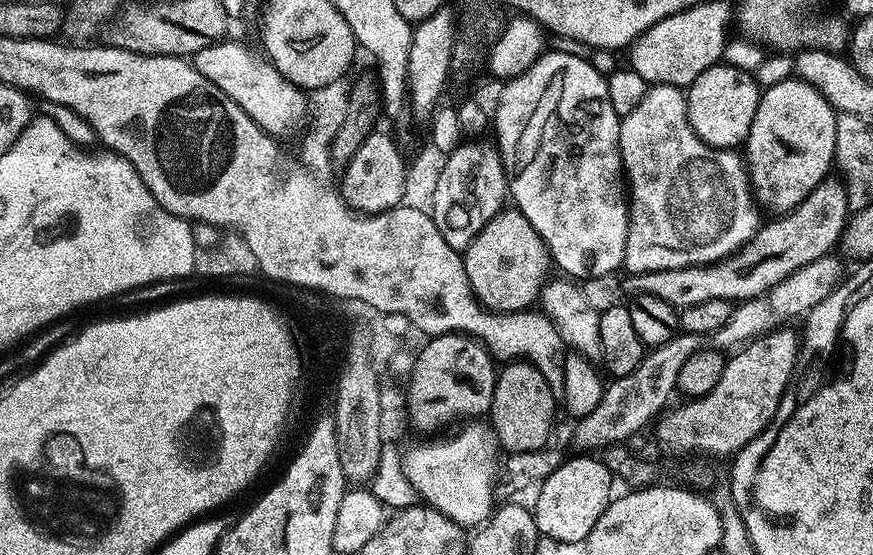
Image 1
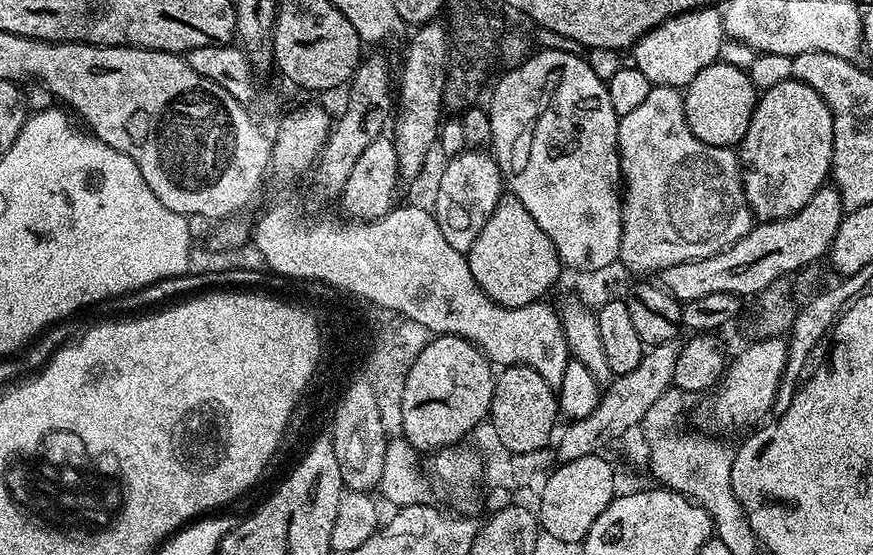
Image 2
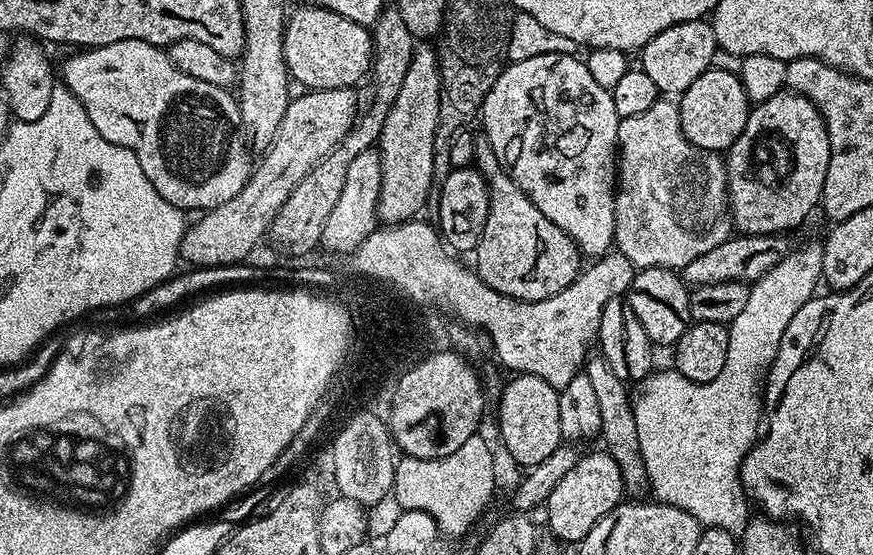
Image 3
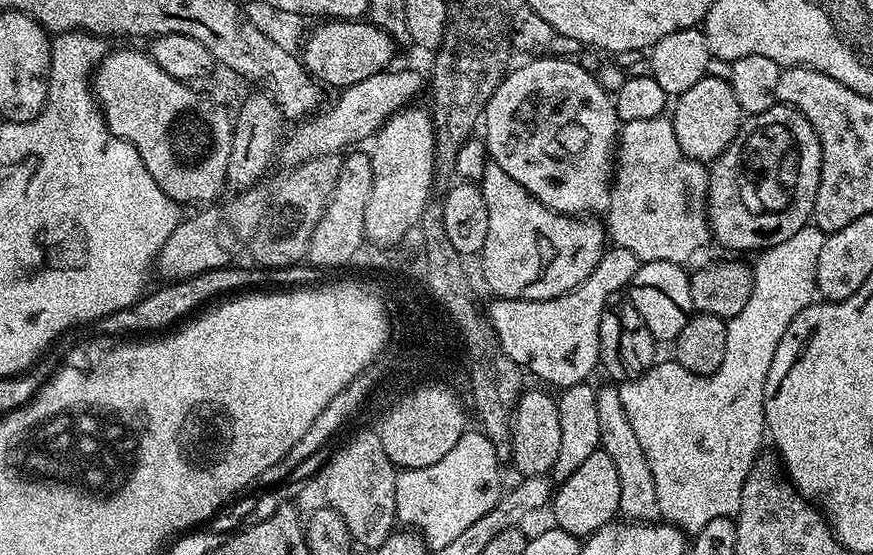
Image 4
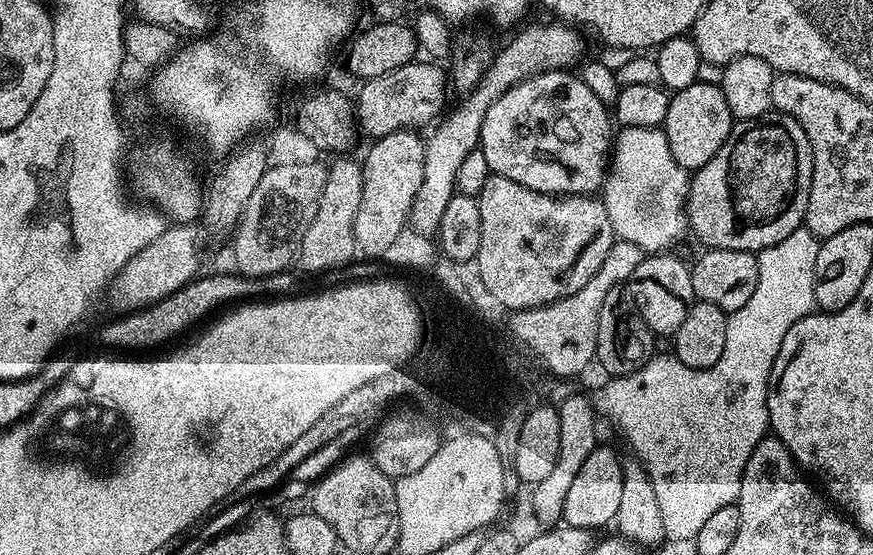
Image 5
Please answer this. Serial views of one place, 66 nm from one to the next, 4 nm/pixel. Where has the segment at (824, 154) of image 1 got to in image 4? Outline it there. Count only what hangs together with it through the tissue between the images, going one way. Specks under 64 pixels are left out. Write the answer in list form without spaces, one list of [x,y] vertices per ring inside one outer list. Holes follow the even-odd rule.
[[[776,102],[771,108],[762,113],[754,113],[747,118],[741,119],[738,134],[726,146],[726,150],[711,165],[708,174],[708,226],[710,236],[713,241],[716,240],[724,248],[729,248],[729,253],[744,254],[740,252],[759,253],[761,250],[770,246],[778,246],[778,242],[786,242],[786,238],[791,238],[793,234],[798,234],[812,220],[812,211],[814,210],[814,198],[818,194],[818,178],[820,177],[820,167],[822,166],[822,150],[818,142],[818,134],[814,134],[814,126],[806,120],[804,115],[797,108],[791,108],[789,104]]]

